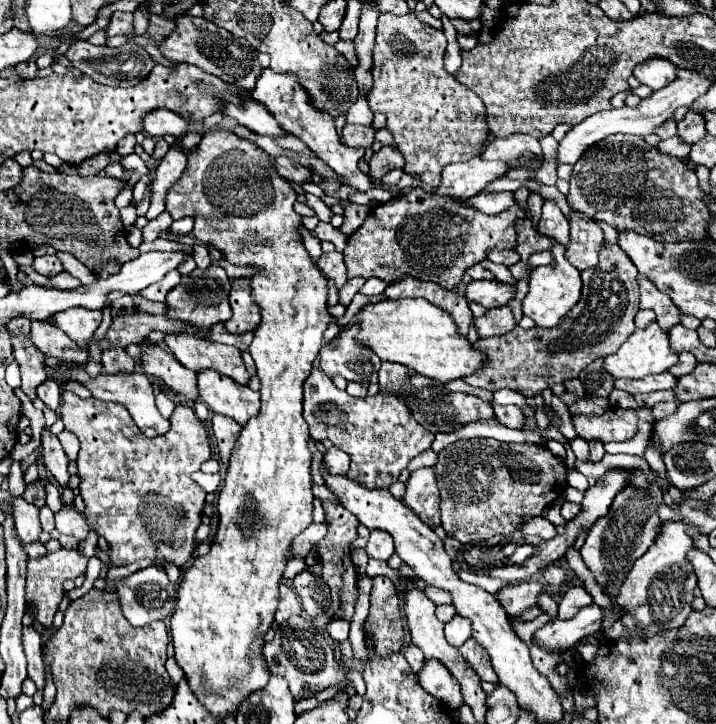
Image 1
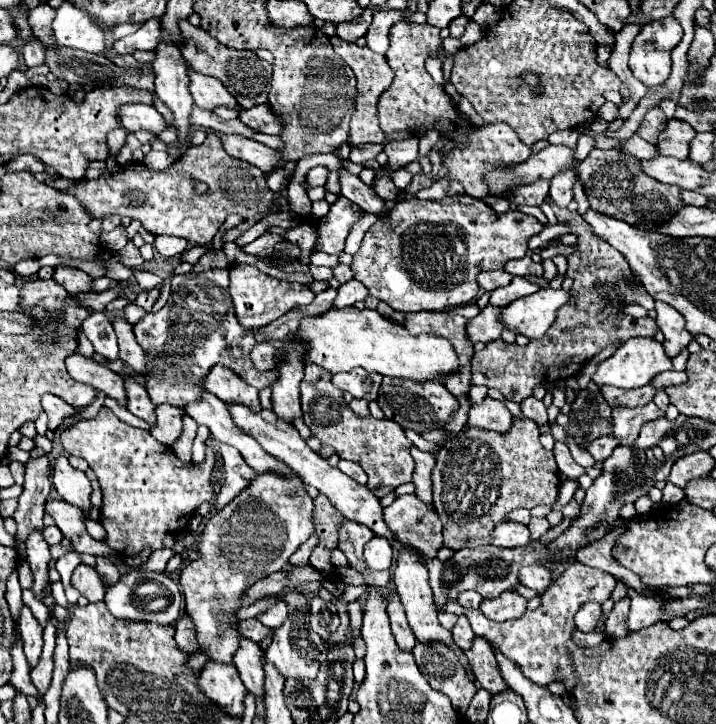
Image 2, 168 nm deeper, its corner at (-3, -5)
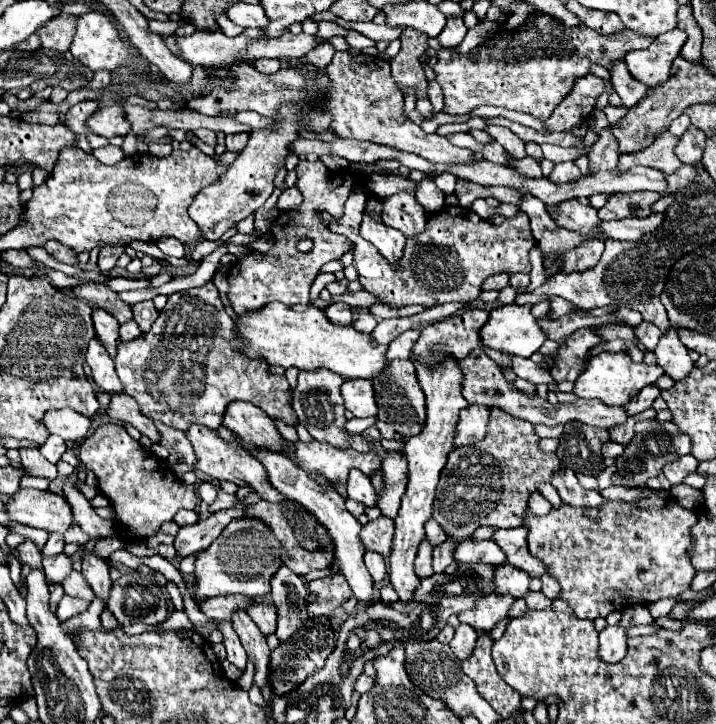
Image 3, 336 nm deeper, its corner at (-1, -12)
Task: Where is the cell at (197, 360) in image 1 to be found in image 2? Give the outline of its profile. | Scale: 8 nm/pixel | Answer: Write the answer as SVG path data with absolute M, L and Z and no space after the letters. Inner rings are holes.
M214 365L202 379L202 387L206 387L224 403L242 403L248 405L252 411L262 409L258 401L258 389L242 381L240 375L236 375L232 369L224 365Z

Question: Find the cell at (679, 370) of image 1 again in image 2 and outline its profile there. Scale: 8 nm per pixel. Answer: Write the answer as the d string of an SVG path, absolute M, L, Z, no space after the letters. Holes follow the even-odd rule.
M672 369L672 371L664 371L664 373L656 375L650 383L654 383L656 389L664 389L664 387L670 387L670 385L680 385L684 381L688 381L686 371L674 371Z

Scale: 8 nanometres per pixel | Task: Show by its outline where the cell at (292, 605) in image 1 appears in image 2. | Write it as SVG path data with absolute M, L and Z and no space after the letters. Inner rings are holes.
M280 599L278 603L274 603L266 613L262 613L258 619L260 623L272 627L272 629L278 629L288 617L288 603L284 599Z

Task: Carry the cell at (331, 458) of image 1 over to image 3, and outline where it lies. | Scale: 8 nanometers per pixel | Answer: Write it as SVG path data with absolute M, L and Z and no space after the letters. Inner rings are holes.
M350 472L348 478L348 496L364 504L366 508L376 506L376 490L368 476L362 476L362 472Z

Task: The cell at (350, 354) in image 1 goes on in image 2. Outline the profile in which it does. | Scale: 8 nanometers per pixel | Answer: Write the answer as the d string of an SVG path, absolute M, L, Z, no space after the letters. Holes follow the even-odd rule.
M356 367L346 373L334 373L332 383L342 389L352 393L352 397L362 397L366 401L374 401L378 397L382 375L380 373L370 373L362 367Z

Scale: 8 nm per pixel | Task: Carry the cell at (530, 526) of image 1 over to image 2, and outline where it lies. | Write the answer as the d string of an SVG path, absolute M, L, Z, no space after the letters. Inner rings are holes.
M502 521L496 527L496 547L522 547L530 543L530 529L518 521Z

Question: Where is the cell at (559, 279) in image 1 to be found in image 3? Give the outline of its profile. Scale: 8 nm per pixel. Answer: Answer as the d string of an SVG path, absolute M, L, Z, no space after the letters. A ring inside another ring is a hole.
M508 304L494 308L480 328L480 342L486 348L530 358L540 350L546 336L530 312L530 304Z

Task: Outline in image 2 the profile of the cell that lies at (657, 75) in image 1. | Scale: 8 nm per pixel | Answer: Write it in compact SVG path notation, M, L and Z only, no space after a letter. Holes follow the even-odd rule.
M668 15L660 21L648 21L632 43L630 69L646 87L662 85L670 77L670 51L680 43L682 27Z

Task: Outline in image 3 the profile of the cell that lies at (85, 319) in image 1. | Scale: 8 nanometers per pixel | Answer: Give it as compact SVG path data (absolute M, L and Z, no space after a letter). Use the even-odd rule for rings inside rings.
M96 338L88 346L86 362L92 368L92 380L96 382L96 386L102 392L108 392L108 394L122 394L124 392L124 386L114 370L114 360L108 356L106 348L102 348L102 344Z

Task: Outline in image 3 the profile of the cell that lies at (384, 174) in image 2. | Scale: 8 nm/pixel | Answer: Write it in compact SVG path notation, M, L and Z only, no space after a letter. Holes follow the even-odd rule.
M400 190L394 196L386 198L386 208L382 212L382 222L390 228L400 230L406 238L418 236L426 226L420 204L412 204L412 200L414 196L410 190Z

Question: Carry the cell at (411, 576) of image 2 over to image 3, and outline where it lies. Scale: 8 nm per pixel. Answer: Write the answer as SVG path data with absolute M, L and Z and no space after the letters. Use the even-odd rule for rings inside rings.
M416 364L416 374L420 388L426 396L426 424L418 436L412 436L406 440L404 454L408 460L408 486L402 496L402 506L398 510L398 516L394 520L396 532L392 540L392 552L390 552L390 584L398 592L400 600L404 604L410 602L416 586L420 584L418 576L414 574L414 558L418 554L418 546L424 542L424 524L432 518L432 500L436 492L436 484L440 478L442 468L446 466L448 452L452 450L450 440L454 438L454 428L458 424L458 414L462 408L466 408L466 400L462 400L462 388L458 388L458 382L462 382L462 372L458 364L442 364L442 368L422 368Z

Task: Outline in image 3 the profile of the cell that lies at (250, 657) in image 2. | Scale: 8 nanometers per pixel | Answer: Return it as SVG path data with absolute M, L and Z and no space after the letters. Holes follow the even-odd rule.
M222 620L222 622L214 622L216 624L216 630L220 630L222 632L222 636L224 636L224 640L222 640L222 644L226 646L226 652L228 652L228 660L234 664L234 666L238 666L238 668L246 668L246 662L248 662L248 656L246 656L246 652L244 652L244 648L242 648L242 644L240 644L240 640L238 640L238 634L234 632L234 628L232 628L232 624L230 624L230 620Z

